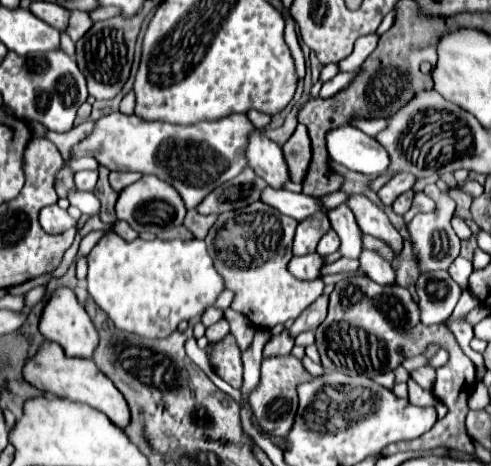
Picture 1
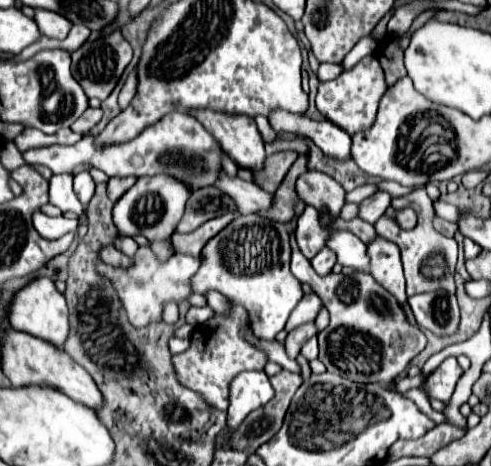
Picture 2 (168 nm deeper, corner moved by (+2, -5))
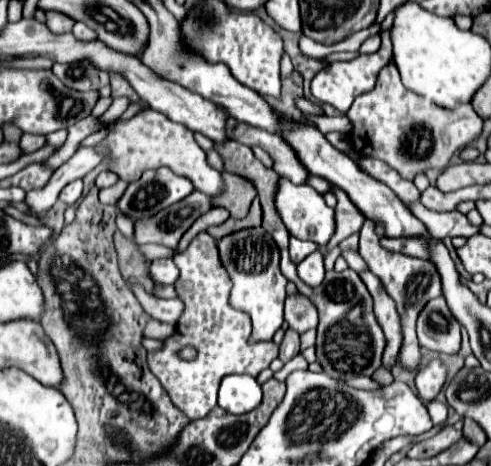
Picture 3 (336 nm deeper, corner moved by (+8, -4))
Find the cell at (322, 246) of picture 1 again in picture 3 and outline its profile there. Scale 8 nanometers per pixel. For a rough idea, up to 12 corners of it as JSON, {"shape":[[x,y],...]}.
{"shape":[[320,251],[298,263],[298,277],[308,287],[324,281]]}

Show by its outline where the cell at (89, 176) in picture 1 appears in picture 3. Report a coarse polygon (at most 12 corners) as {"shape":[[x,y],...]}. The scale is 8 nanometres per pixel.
{"shape":[[72,181],[60,193],[60,201],[74,205],[82,197],[82,181]]}

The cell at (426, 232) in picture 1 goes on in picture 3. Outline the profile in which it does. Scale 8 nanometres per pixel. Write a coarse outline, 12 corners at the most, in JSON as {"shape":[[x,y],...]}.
{"shape":[[374,225],[360,229],[360,255],[396,303],[398,363],[418,371],[416,319],[440,293],[426,259],[388,253]]}

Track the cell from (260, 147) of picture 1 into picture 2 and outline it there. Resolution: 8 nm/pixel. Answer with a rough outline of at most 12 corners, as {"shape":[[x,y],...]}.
{"shape":[[194,114],[226,154],[248,170],[262,170],[264,140],[252,118]]}

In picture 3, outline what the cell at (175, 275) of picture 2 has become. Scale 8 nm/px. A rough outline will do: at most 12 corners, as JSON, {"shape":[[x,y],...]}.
{"shape":[[154,259],[150,277],[160,285],[178,279],[178,267],[172,259]]}

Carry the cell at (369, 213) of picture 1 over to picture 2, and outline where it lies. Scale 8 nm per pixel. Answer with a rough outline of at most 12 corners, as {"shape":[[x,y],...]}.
{"shape":[[382,236],[368,242],[370,274],[404,304],[400,248]]}

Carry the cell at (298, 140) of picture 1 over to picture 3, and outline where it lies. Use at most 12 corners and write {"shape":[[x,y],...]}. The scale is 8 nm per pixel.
{"shape":[[224,173],[224,189],[212,205],[244,219],[256,197],[252,183]]}

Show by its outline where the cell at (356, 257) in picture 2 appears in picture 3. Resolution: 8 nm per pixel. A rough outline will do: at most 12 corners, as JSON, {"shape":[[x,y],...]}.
{"shape":[[278,179],[274,207],[296,239],[324,247],[334,209],[310,185]]}

